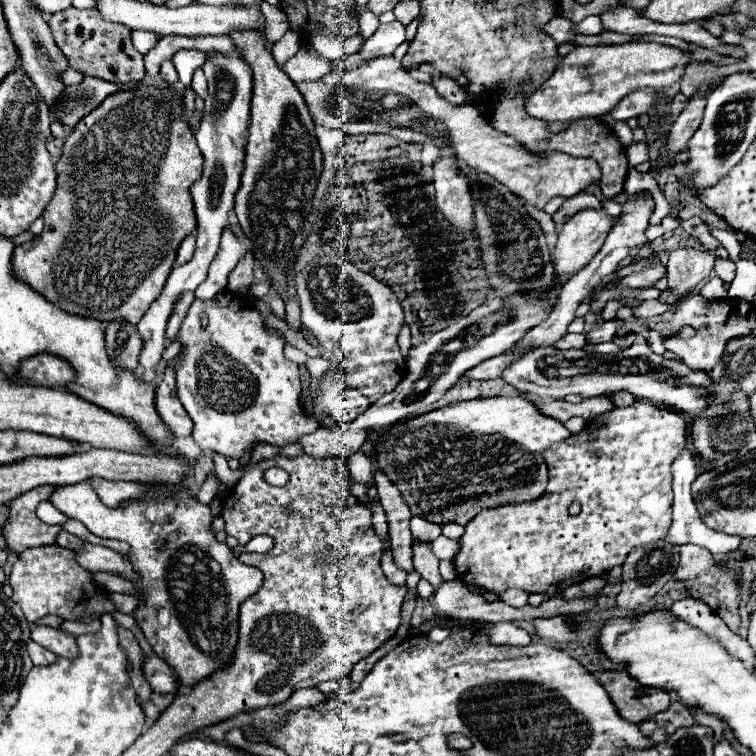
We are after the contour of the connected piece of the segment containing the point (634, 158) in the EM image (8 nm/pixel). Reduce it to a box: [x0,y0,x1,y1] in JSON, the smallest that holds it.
[625,143,649,167]

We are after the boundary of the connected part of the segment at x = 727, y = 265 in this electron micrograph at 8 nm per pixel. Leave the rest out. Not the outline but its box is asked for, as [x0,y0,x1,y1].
[715,259,735,283]

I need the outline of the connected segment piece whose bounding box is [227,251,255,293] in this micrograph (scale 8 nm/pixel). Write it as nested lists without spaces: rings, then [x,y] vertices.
[[[247,251],[247,255],[239,259],[237,267],[235,267],[235,269],[231,271],[231,275],[229,275],[229,285],[227,285],[229,291],[239,293],[241,287],[253,285],[253,263],[255,263],[253,253]]]

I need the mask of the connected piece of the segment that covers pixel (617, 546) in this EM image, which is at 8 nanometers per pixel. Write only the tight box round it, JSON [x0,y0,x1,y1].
[455,401,685,595]

